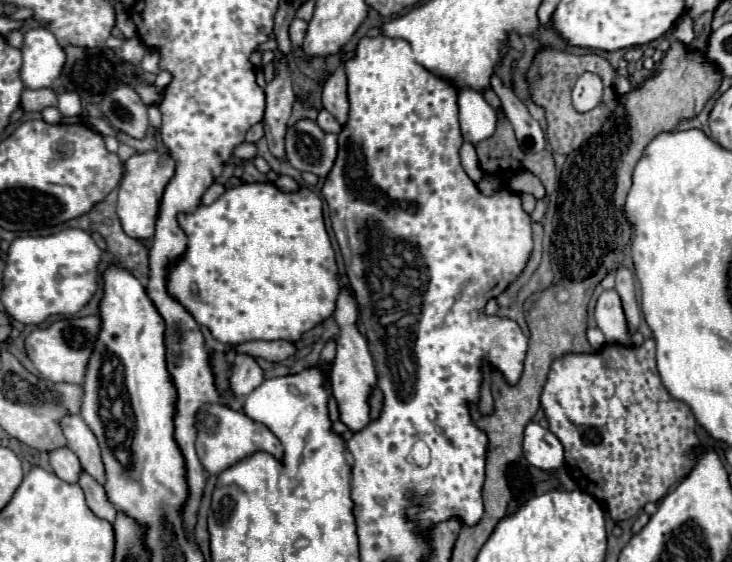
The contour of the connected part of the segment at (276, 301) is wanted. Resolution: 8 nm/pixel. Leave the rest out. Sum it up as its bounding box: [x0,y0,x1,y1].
[168,183,340,345]

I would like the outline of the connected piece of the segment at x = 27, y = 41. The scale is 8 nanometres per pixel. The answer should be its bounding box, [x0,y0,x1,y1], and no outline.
[20,27,66,89]

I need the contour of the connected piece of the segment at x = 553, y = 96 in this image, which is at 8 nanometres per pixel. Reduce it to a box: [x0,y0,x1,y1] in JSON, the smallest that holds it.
[526,47,618,155]

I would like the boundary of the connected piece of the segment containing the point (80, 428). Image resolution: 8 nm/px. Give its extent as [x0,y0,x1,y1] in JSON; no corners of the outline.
[60,415,106,485]

